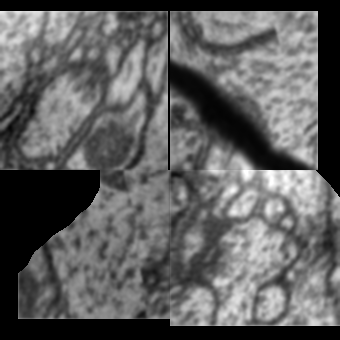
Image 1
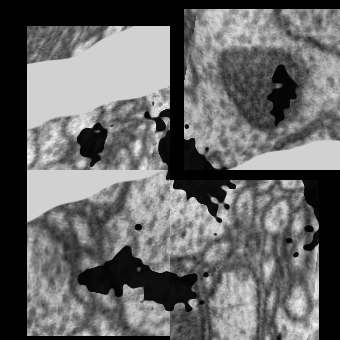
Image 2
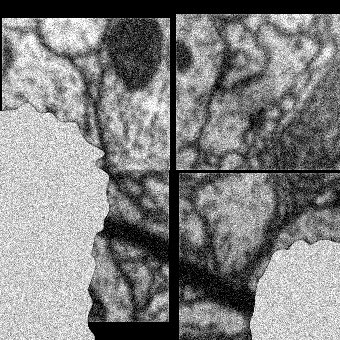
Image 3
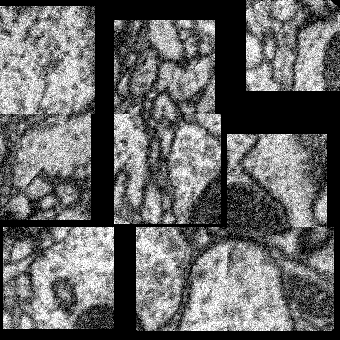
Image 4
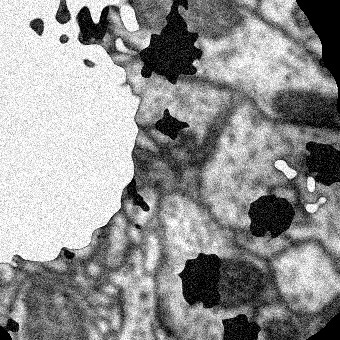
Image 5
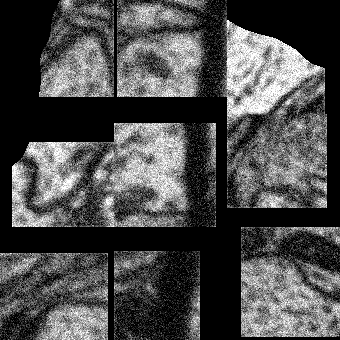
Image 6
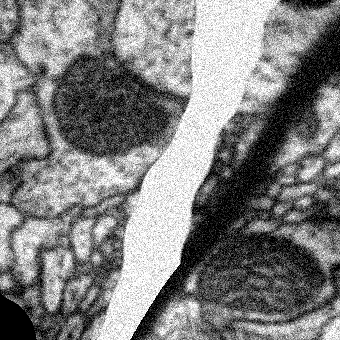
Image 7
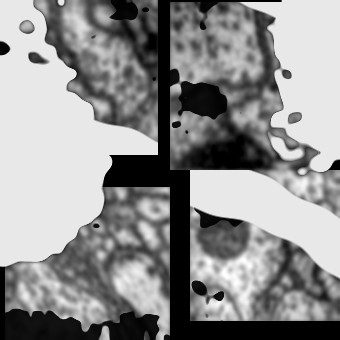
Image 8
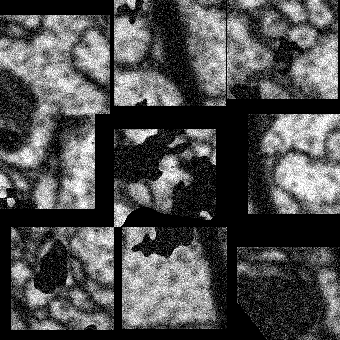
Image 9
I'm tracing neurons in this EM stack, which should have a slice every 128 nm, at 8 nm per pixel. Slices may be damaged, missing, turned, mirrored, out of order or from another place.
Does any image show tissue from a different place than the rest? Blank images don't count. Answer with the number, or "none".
6

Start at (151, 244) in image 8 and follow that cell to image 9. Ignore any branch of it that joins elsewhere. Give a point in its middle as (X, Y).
(321, 15)

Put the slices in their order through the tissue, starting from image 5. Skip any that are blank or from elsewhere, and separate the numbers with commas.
5, 3, 4, 7, 9, 2, 1, 8

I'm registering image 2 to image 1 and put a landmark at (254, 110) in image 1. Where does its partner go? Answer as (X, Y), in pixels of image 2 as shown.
(238, 105)

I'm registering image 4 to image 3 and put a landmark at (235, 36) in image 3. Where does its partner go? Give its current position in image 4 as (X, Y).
(12, 282)

